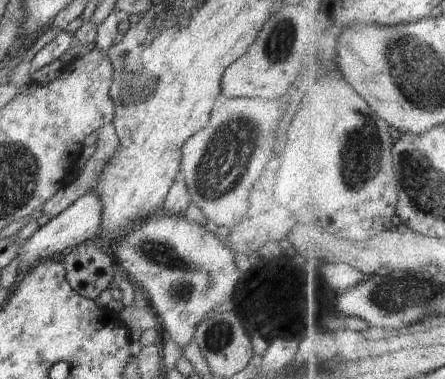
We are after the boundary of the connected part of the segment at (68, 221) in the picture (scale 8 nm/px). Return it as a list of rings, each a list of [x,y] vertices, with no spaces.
[[[86,193],[68,206],[60,214],[51,218],[43,227],[40,227],[29,239],[26,239],[19,249],[19,258],[23,263],[32,266],[52,254],[60,254],[66,248],[74,248],[86,241],[95,241],[100,237],[102,224],[102,202],[94,194]]]

